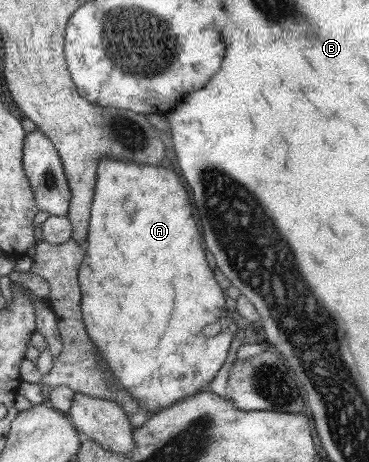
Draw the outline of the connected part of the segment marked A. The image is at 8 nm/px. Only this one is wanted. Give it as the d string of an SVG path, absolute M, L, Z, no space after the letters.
M101 157L96 168L96 188L95 196L92 198L91 216L88 218L88 240L84 246L85 256L77 276L77 283L80 289L80 309L85 332L91 343L95 345L95 357L99 357L97 363L105 369L107 373L107 384L119 385L121 389L127 391L141 408L145 411L157 412L161 407L172 405L175 401L189 397L199 391L205 391L213 376L217 374L221 362L227 356L229 342L234 338L237 326L231 312L225 310L225 300L221 288L215 284L211 268L205 264L205 252L201 248L201 236L197 234L195 220L191 218L191 204L185 188L177 180L177 176L171 170L165 168L155 168L155 166L141 166L125 160L115 158Z

